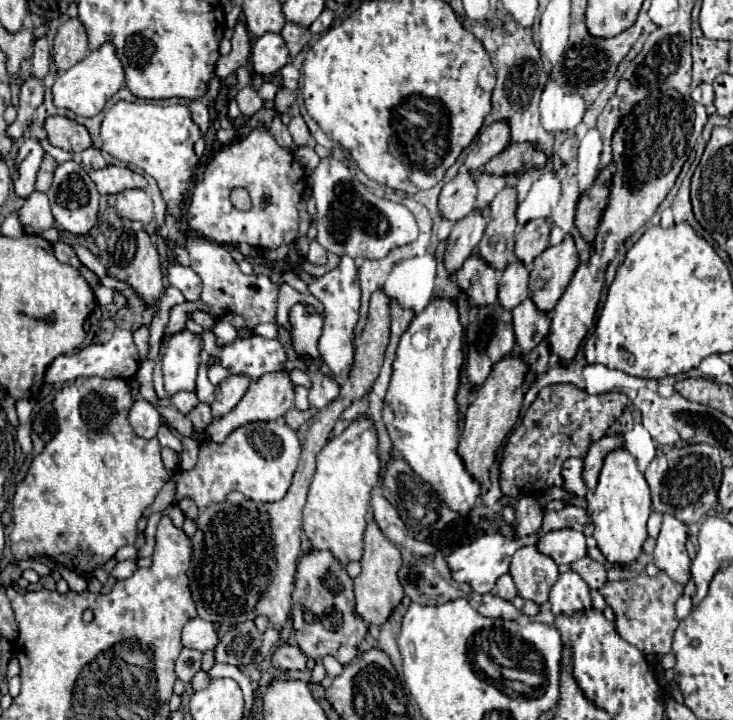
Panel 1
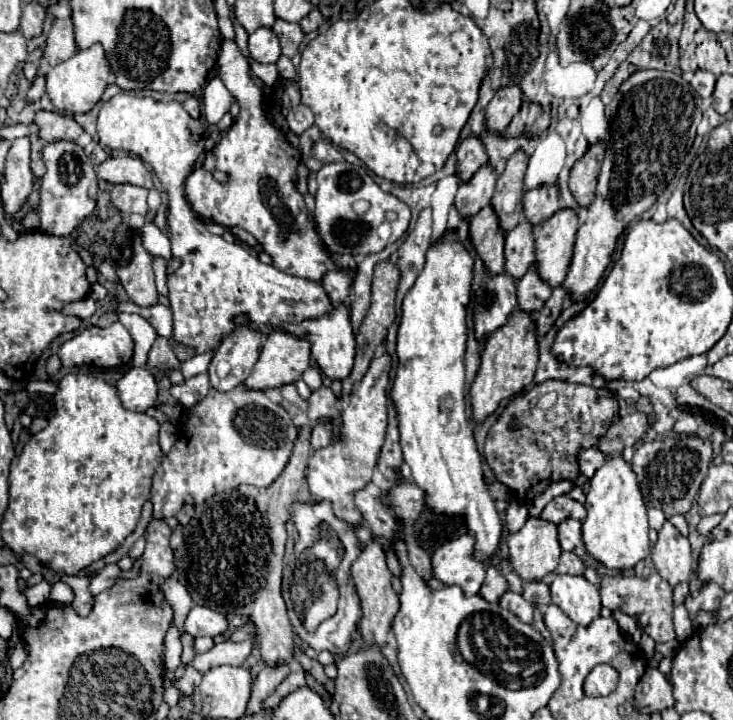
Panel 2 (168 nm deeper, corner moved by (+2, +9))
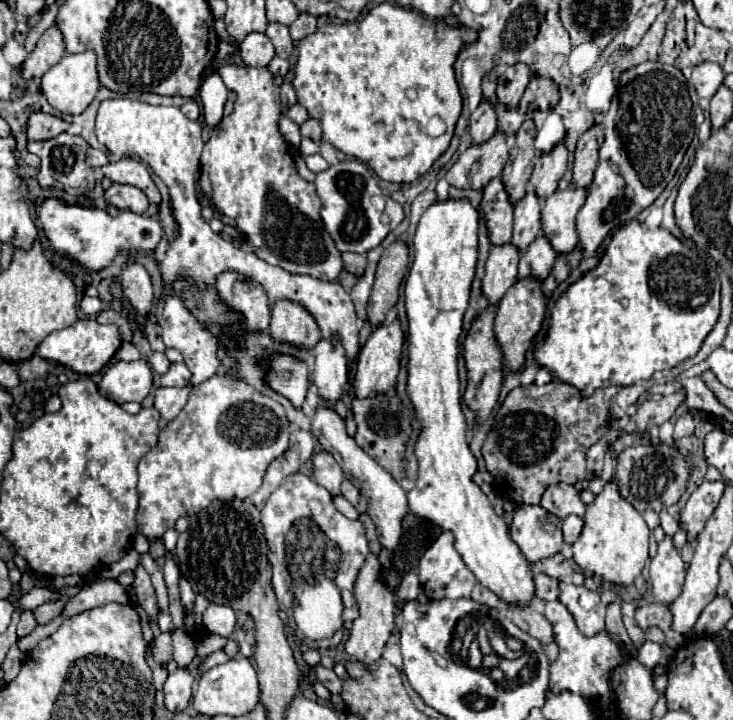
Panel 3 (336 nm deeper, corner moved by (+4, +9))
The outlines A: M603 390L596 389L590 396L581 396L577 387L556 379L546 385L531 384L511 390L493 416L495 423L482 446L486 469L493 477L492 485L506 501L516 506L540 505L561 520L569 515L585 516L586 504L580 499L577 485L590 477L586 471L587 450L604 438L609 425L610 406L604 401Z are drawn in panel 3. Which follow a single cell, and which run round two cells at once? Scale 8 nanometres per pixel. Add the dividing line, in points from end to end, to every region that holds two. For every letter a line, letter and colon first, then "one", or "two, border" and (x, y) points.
A: two, border (576, 486), (567, 482), (551, 484), (542, 493), (539, 501), (540, 504)

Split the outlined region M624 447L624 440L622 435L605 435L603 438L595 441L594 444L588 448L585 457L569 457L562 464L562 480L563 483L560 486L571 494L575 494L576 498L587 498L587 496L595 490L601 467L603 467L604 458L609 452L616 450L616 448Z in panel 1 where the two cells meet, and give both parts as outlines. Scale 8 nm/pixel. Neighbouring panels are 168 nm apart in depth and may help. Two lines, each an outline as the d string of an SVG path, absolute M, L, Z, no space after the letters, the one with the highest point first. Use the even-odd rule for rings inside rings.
M605 435L603 438L595 441L594 444L591 444L586 452L586 456L582 457L584 462L582 477L589 493L594 491L597 486L605 456L619 447L624 447L622 435Z
M569 457L562 464L561 476L563 483L560 487L565 492L575 494L574 497L576 498L587 498L590 494L583 481L583 467L582 457Z

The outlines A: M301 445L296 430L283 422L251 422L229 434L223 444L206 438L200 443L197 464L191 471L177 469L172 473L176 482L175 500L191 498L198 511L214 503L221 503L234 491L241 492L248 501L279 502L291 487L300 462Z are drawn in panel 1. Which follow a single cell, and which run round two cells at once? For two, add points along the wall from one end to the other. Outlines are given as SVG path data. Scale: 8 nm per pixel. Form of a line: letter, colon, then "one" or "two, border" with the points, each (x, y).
A: one

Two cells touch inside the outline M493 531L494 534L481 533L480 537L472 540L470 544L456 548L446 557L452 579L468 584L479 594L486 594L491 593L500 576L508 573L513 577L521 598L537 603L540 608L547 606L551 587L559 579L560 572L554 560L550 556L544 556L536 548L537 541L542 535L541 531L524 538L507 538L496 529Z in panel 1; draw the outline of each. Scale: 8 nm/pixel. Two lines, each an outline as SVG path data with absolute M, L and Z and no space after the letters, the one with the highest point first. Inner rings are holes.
M496 529L493 531L494 534L481 533L480 537L472 540L470 544L456 548L449 557L446 557L448 568L452 572L452 579L459 583L468 584L479 594L491 593L499 577L509 573L513 554L524 546L536 545L542 535L540 531L538 534L524 538L507 538Z
M536 545L524 546L513 554L508 574L511 574L511 577L515 581L518 595L524 598L524 600L537 603L540 608L547 606L551 587L555 585L555 581L560 576L554 560L550 556L544 556L540 553Z

